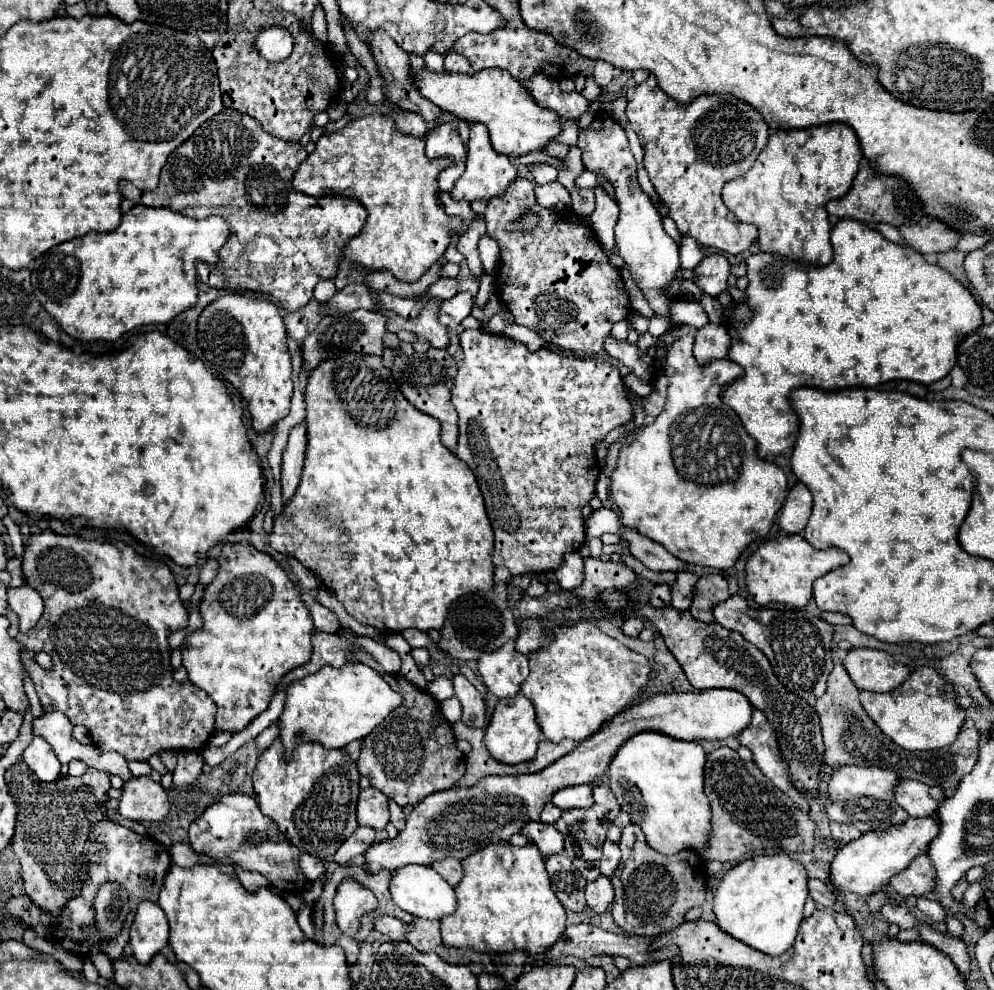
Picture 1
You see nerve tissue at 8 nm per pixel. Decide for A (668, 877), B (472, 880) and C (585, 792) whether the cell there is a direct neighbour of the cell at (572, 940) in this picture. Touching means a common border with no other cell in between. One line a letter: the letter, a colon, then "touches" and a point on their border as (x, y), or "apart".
A: touches (636, 934)
B: touches (553, 944)
C: apart

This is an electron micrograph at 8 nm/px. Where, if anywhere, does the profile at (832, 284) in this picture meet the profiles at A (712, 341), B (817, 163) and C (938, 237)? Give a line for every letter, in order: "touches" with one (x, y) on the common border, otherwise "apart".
A: touches (731, 341)
B: touches (832, 252)
C: touches (915, 250)

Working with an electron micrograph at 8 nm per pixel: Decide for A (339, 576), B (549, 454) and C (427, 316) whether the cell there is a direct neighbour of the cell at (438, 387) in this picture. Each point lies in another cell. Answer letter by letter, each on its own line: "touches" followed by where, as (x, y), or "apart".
A: touches (422, 411)
B: touches (454, 406)
C: touches (437, 347)

